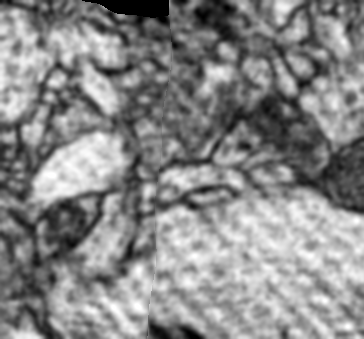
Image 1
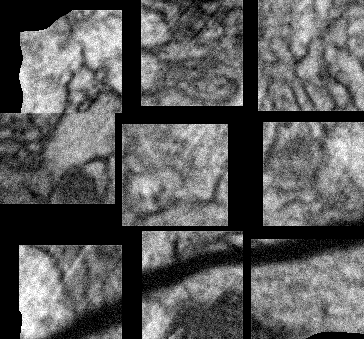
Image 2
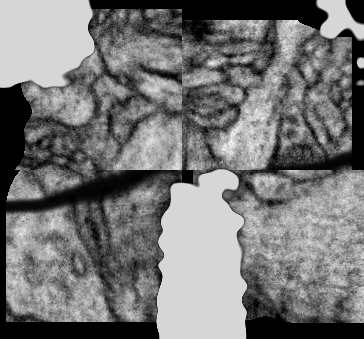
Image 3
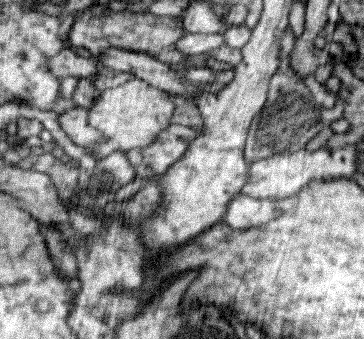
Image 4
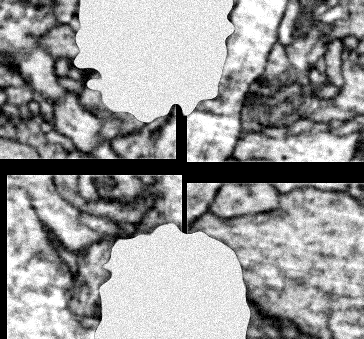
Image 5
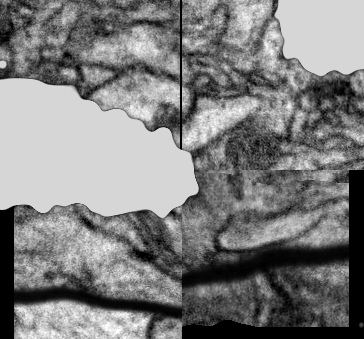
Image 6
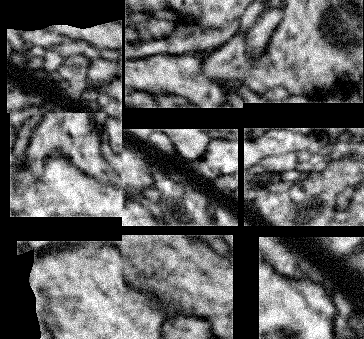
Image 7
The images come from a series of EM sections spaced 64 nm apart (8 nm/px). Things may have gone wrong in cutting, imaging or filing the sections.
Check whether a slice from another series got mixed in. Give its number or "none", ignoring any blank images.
none

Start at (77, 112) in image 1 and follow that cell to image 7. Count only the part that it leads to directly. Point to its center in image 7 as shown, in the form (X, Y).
(113, 109)

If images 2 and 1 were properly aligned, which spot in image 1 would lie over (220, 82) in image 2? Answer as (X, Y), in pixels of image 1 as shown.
(181, 66)

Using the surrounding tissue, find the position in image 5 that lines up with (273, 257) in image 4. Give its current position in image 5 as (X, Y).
(263, 249)

